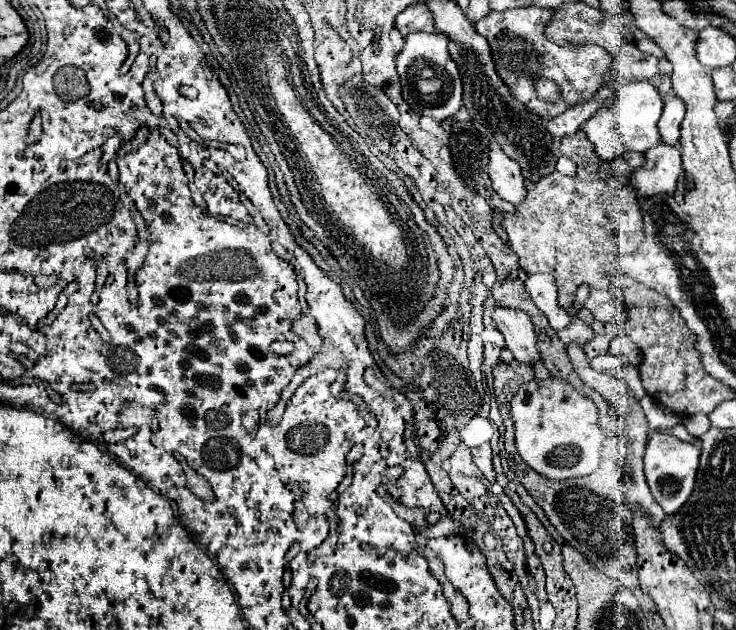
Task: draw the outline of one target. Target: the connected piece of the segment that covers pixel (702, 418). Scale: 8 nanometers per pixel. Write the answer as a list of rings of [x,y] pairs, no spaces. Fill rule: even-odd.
[[[696,413],[696,415],[690,415],[684,419],[684,427],[688,429],[690,435],[702,437],[710,429],[710,419],[704,413]]]

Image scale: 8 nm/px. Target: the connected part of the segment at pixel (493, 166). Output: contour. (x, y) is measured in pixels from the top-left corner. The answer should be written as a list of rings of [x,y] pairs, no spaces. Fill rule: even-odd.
[[[496,149],[488,153],[488,177],[492,181],[492,189],[508,203],[518,205],[526,197],[524,177],[520,171],[520,165],[512,161],[504,151]]]

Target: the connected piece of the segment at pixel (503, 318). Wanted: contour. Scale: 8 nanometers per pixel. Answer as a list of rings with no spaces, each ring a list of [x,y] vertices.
[[[496,305],[492,311],[492,319],[498,325],[500,333],[504,335],[506,347],[512,349],[514,359],[532,365],[540,361],[538,347],[536,347],[536,333],[530,315],[526,311]]]

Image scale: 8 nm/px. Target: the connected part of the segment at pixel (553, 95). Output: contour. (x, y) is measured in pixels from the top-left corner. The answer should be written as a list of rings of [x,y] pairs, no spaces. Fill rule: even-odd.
[[[536,79],[534,81],[534,87],[536,87],[536,95],[542,99],[542,101],[558,101],[560,97],[560,89],[554,81],[548,81],[548,79]]]

